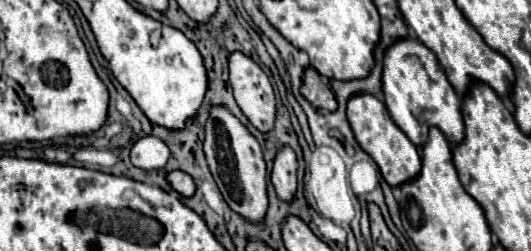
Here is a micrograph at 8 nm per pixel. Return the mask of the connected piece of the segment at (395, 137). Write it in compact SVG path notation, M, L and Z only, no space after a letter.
M367 93L351 97L347 103L347 119L351 123L351 129L355 133L357 143L379 165L379 171L381 171L383 179L387 181L387 185L401 187L403 183L407 183L407 179L411 179L411 175L415 175L415 171L419 171L417 147L393 123L393 119L389 117L389 113L387 113L387 109L379 97L367 95Z

